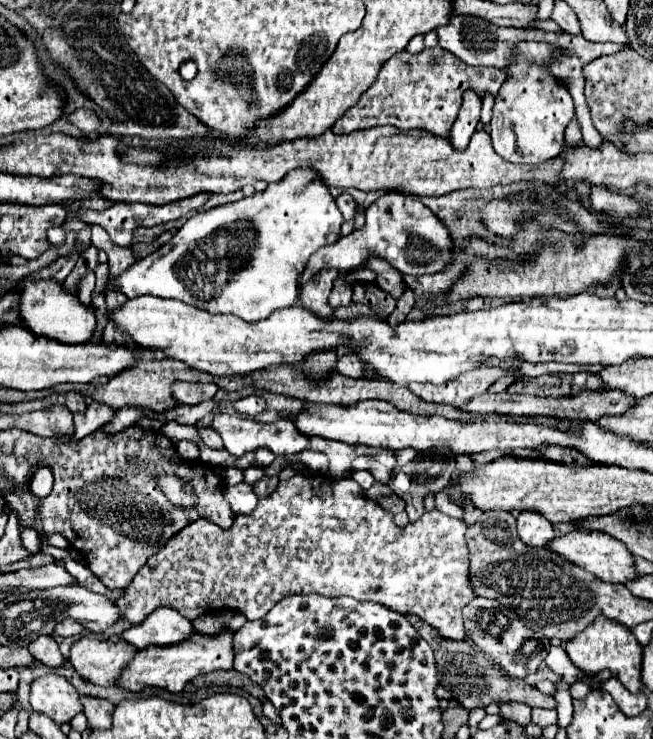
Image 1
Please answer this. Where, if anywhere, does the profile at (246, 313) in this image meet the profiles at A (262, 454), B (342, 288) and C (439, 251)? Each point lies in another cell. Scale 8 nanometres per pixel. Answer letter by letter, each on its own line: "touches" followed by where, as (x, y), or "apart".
A: apart
B: apart
C: touches (311, 255)

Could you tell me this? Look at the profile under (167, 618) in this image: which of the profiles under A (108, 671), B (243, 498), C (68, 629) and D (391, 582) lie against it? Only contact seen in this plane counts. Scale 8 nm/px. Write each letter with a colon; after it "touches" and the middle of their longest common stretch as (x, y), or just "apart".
A: touches (128, 642)
B: apart
C: apart
D: touches (167, 607)

